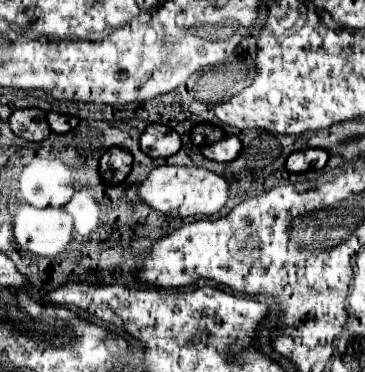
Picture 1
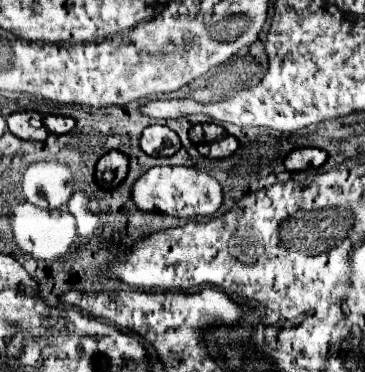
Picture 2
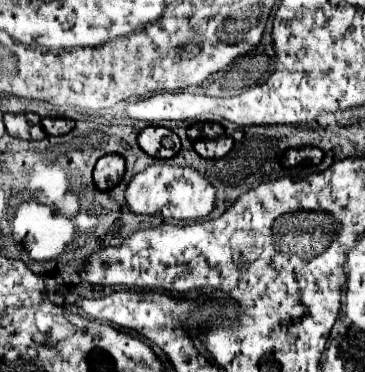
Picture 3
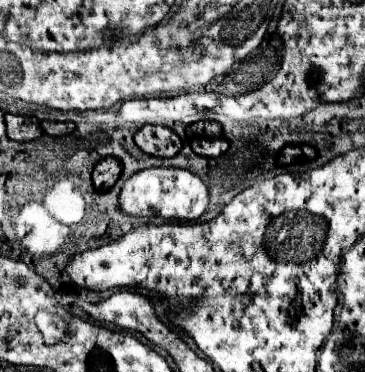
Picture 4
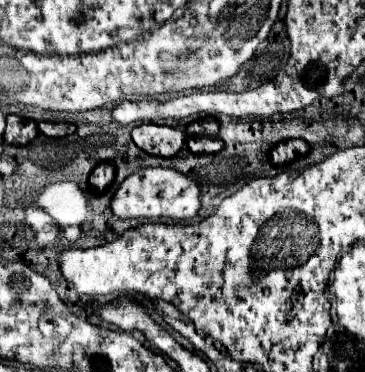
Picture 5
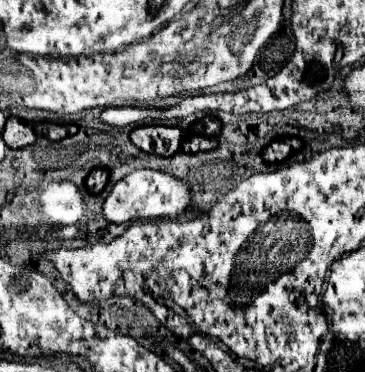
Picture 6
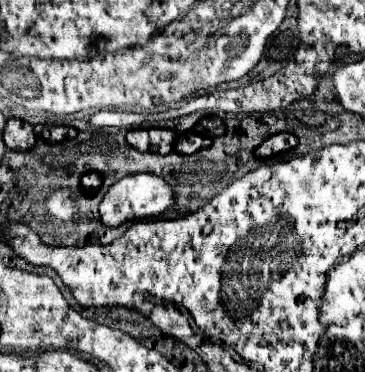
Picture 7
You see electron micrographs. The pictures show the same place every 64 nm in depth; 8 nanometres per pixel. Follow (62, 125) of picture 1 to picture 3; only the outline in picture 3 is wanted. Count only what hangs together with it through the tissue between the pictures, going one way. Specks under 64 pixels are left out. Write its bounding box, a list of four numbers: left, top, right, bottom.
[42,118,74,136]

